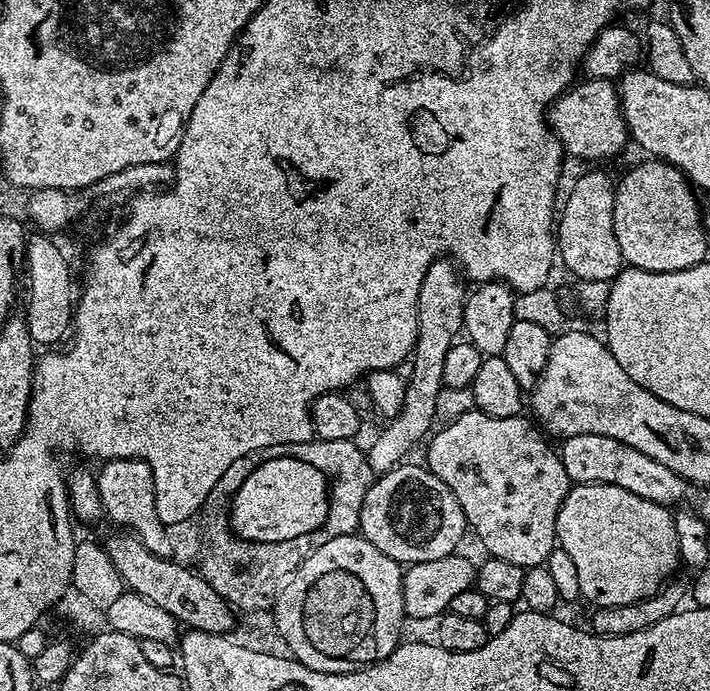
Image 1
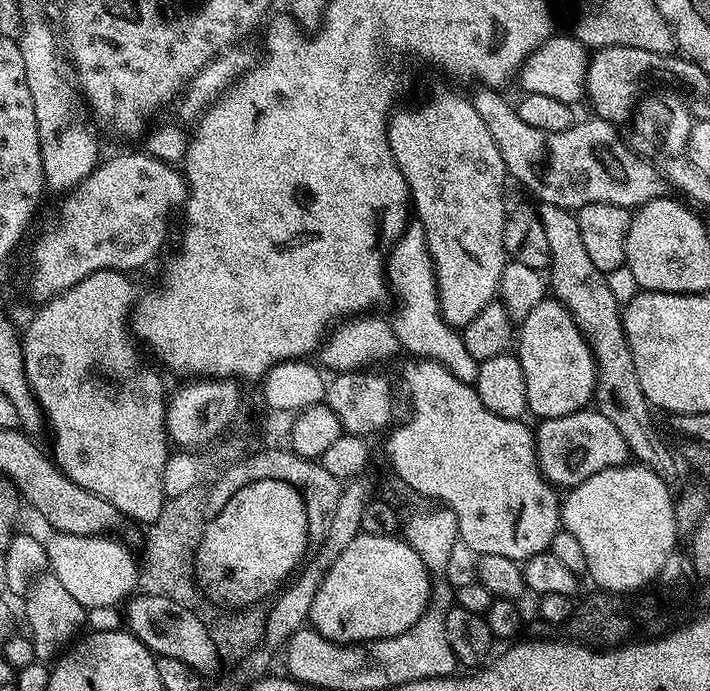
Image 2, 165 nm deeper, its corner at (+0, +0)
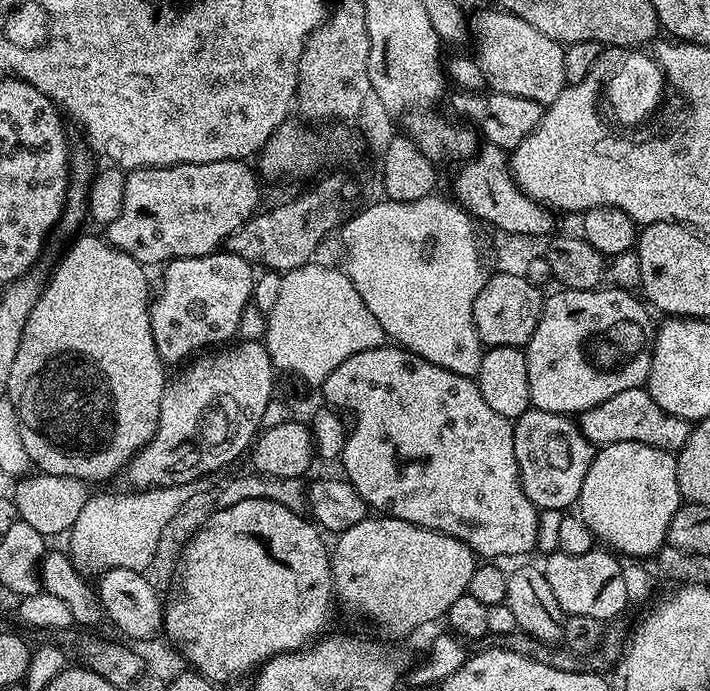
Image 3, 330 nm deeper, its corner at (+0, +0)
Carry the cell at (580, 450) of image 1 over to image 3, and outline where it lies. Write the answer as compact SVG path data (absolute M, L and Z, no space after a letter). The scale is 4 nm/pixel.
M531 407L523 412L512 425L514 434L514 458L518 458L518 474L522 482L522 490L526 490L526 498L537 510L568 510L577 503L582 490L582 482L586 482L586 470L590 470L594 446L582 434L579 423L575 419L558 412L547 412Z

